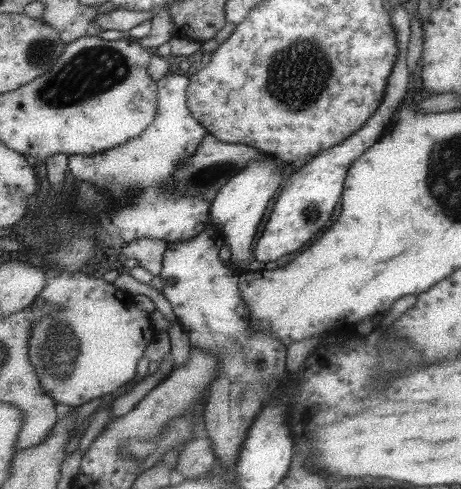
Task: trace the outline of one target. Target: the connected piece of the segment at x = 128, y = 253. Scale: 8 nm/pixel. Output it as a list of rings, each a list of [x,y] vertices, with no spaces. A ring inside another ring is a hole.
[[[141,238],[124,244],[122,254],[127,259],[135,259],[139,267],[155,276],[162,269],[163,253],[167,250],[166,243],[151,238]]]

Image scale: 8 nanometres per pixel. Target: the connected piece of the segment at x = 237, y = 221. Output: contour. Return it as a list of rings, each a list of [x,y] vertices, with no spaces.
[[[269,156],[262,161],[249,161],[238,173],[228,179],[210,202],[209,225],[215,227],[215,230],[222,236],[224,246],[227,246],[231,251],[229,263],[237,269],[244,270],[247,268],[249,260],[253,262],[253,259],[249,259],[249,256],[251,256],[251,244],[253,244],[253,236],[257,232],[257,224],[261,222],[263,212],[265,212],[271,196],[277,192],[277,188],[281,184],[281,170],[275,166],[272,157],[275,156]]]

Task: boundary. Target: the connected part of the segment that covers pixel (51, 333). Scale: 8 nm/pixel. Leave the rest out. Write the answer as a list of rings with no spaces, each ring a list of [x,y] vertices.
[[[61,269],[47,270],[46,273],[48,285],[33,306],[49,307],[50,312],[35,328],[35,338],[31,338],[31,356],[39,376],[43,378],[43,388],[51,398],[69,407],[81,407],[90,400],[117,392],[127,382],[131,382],[131,378],[142,375],[143,372],[139,372],[139,366],[135,364],[139,358],[143,358],[143,354],[147,354],[147,344],[155,342],[157,332],[151,326],[147,310],[143,310],[143,306],[135,306],[132,296],[101,278],[89,278],[89,275],[79,271],[67,272]]]

